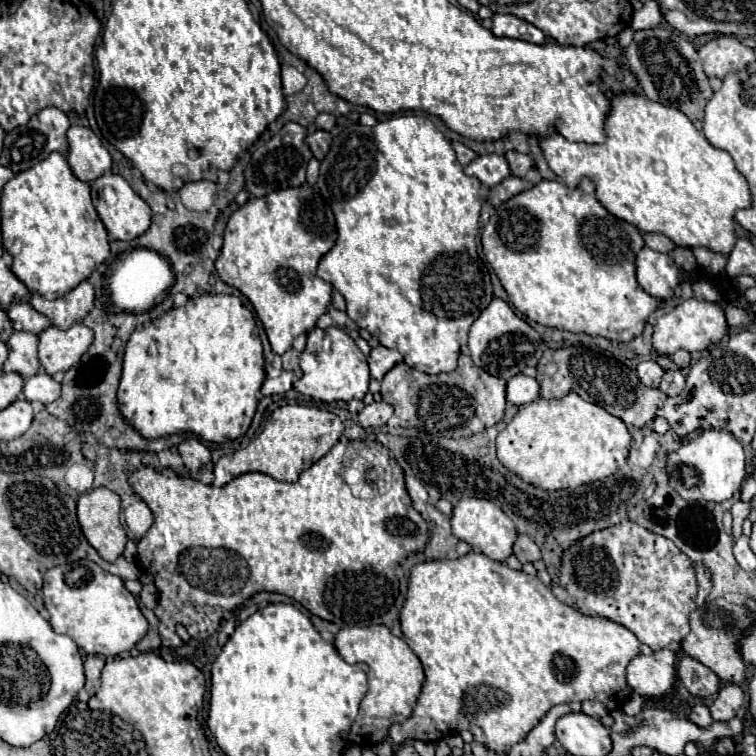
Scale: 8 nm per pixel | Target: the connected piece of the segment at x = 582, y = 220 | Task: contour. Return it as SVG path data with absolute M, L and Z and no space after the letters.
M584 178L578 188L568 188L556 180L542 180L504 202L504 206L498 206L482 230L486 260L518 312L542 326L602 336L612 342L630 342L638 338L644 332L648 316L660 308L660 302L636 284L632 264L642 246L642 234L632 224L612 216L598 202L594 184L588 178Z

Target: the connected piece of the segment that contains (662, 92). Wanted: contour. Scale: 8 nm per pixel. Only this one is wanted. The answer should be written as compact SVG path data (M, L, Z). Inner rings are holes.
M664 28L638 30L634 34L632 44L626 48L626 62L640 80L644 94L648 94L652 102L660 102L664 106L676 106L676 110L686 114L692 122L704 118L706 104L714 92L710 88L708 76L702 70L698 52L688 40Z

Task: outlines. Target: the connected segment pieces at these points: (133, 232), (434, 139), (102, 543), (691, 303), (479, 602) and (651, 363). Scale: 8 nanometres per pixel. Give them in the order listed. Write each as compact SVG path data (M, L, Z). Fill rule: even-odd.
M106 172L98 180L94 180L94 184L90 184L90 186L92 186L92 200L94 200L94 206L96 206L96 212L102 218L108 234L112 234L118 240L134 240L136 236L140 236L140 234L144 234L148 230L152 210L130 188L126 178L122 178L120 174L114 174L114 172Z
M404 114L396 116L384 122L378 122L376 126L362 126L362 124L352 124L344 128L332 142L330 152L322 160L320 166L320 176L318 176L318 190L330 204L336 216L336 228L338 228L338 240L334 248L320 260L320 266L316 274L332 284L344 298L346 298L346 314L356 322L358 328L368 330L378 342L386 348L398 350L404 356L404 362L420 372L426 374L440 374L440 372L452 372L456 368L456 360L460 356L460 346L468 340L468 330L472 322L482 314L482 310L492 302L492 284L488 270L484 262L480 260L476 252L476 236L480 232L480 208L482 200L478 196L480 190L480 180L466 176L462 170L462 164L456 160L456 154L450 146L450 142L434 128L434 124L426 118L420 118L416 114Z
M100 486L100 488L94 488L86 494L82 494L76 502L76 514L78 514L78 522L80 522L80 528L84 532L84 536L88 538L90 546L96 548L96 552L108 560L108 562L114 562L122 552L124 552L124 546L126 546L126 532L120 524L120 496L110 492L108 488Z
M690 298L690 300L684 300L682 304L678 304L672 312L668 312L656 320L652 344L660 354L672 356L680 348L684 348L688 352L700 352L706 346L720 342L724 336L728 336L728 322L726 322L724 310L714 302Z
M470 550L466 556L456 558L456 560L428 560L422 564L416 564L410 572L410 582L408 582L408 594L406 594L406 602L400 610L400 624L402 624L402 634L406 644L412 648L412 652L420 658L422 666L424 666L424 686L422 692L418 696L416 708L412 712L412 716L402 722L402 724L394 724L390 728L390 736L396 744L402 744L404 740L422 740L422 742L436 742L444 736L448 736L450 732L462 732L462 730L470 730L474 736L474 742L484 744L490 752L496 754L506 754L514 744L518 744L520 740L526 738L526 734L544 718L544 714L556 706L556 704L564 704L564 702L572 702L572 700L598 700L602 702L608 710L618 710L624 706L624 702L630 698L632 688L626 682L626 666L628 662L640 654L640 642L638 638L624 626L606 620L606 618L594 618L594 616L586 616L580 614L578 610L562 604L548 586L544 586L536 576L530 576L522 570L512 570L506 564L494 562L488 556Z
M646 360L646 362L640 362L638 368L638 378L644 386L650 386L650 388L656 388L660 384L660 378L664 374L664 370L658 366L656 360Z

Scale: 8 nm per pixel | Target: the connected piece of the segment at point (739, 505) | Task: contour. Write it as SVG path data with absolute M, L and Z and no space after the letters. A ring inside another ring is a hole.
M736 500L736 504L730 508L732 516L734 516L734 526L732 526L732 536L738 538L742 534L742 522L748 518L750 514L750 502L744 502L744 500Z

